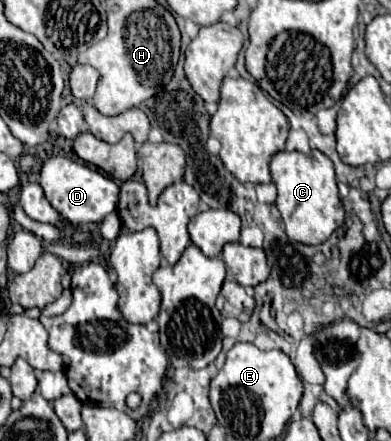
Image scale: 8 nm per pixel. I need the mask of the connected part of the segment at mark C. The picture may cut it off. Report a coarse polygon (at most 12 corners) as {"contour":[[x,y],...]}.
{"contour":[[280,151],[270,171],[286,235],[320,245],[344,223],[324,153]]}

